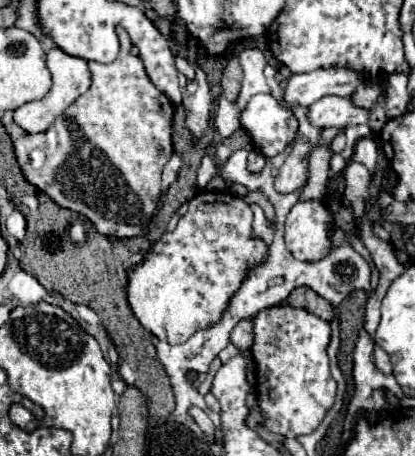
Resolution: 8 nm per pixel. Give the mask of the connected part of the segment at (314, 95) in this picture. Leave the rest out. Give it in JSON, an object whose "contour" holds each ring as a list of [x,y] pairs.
{"contour":[[[319,69],[311,73],[291,75],[285,85],[283,99],[289,107],[309,107],[325,95],[349,97],[361,83],[363,81],[359,79],[359,73],[353,73],[349,69]]]}

